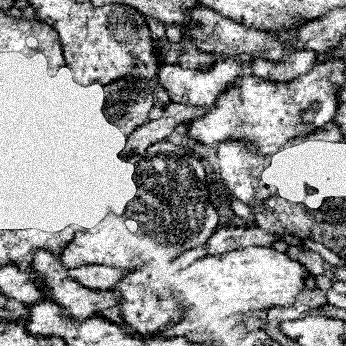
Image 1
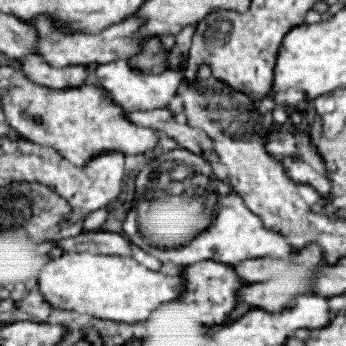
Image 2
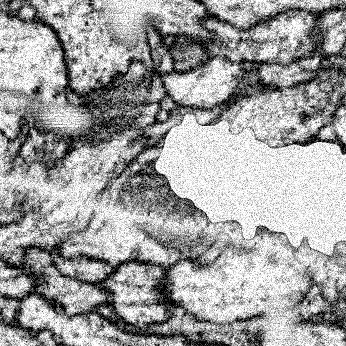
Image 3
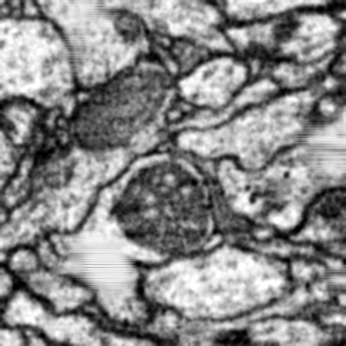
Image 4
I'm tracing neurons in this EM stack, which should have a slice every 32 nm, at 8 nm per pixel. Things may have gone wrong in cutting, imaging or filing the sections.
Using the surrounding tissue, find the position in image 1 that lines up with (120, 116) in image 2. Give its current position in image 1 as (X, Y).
(220, 110)

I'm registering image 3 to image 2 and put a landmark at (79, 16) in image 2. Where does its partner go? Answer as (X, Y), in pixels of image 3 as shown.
(261, 14)

